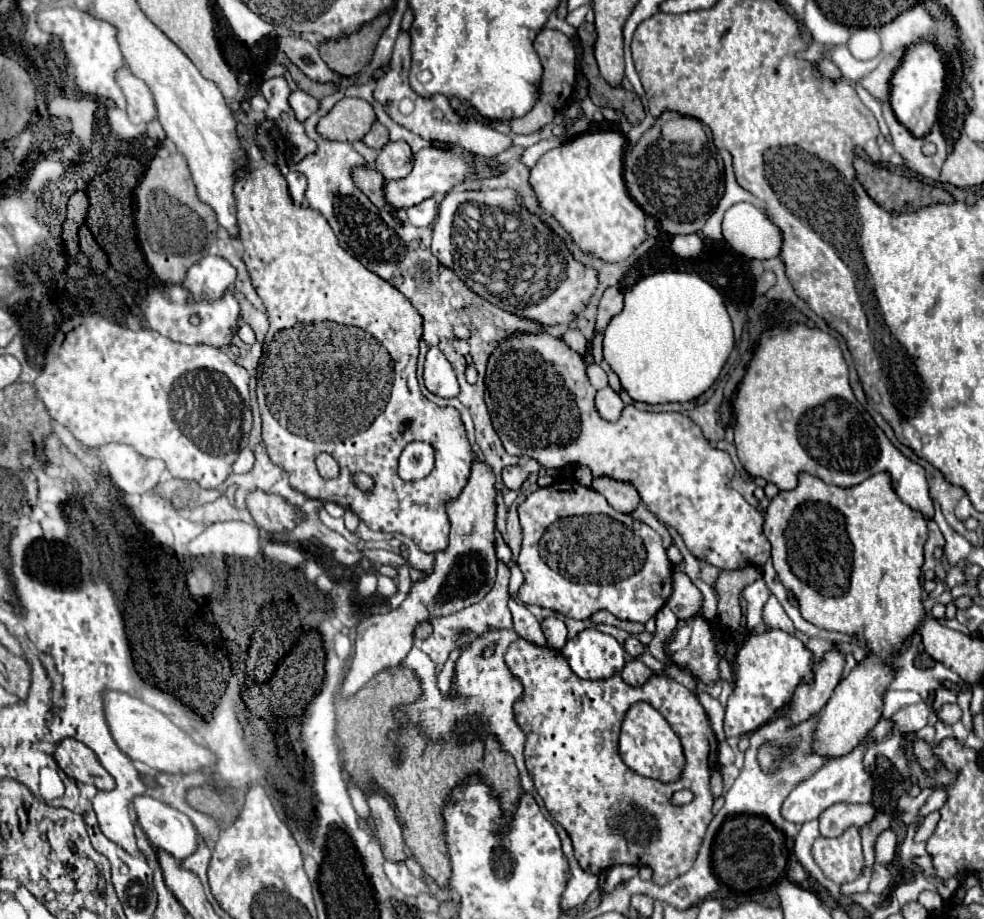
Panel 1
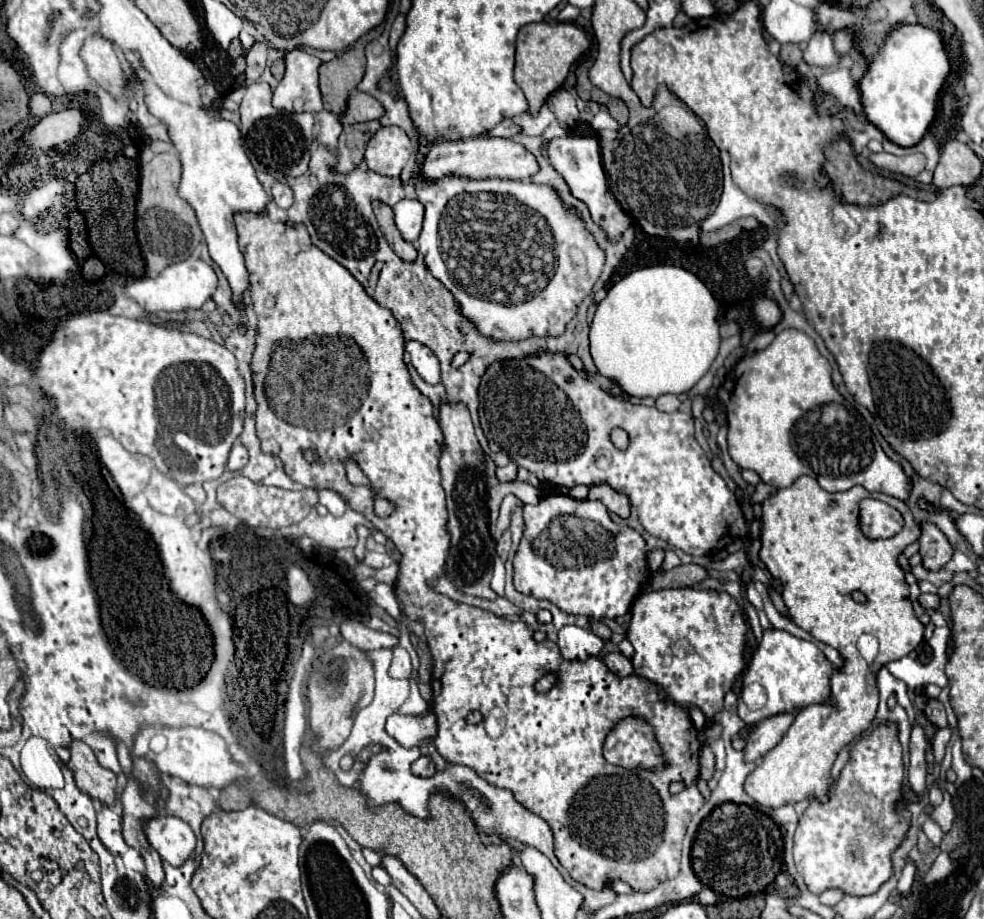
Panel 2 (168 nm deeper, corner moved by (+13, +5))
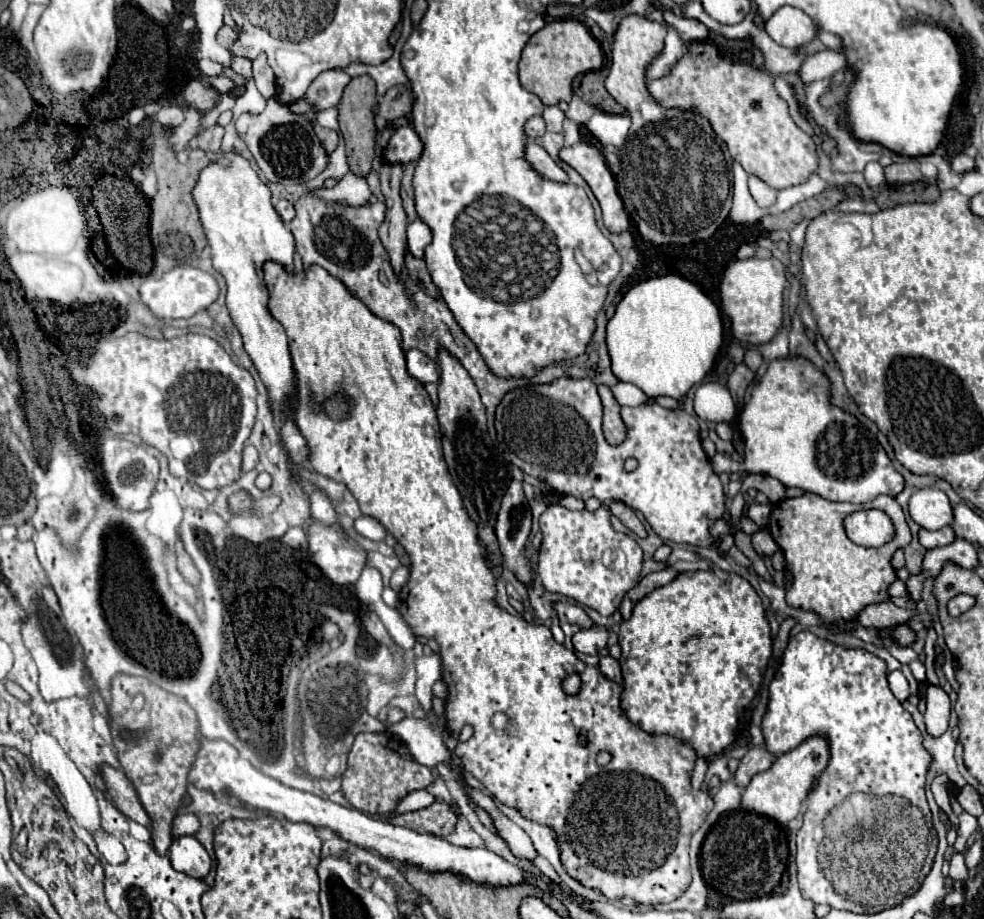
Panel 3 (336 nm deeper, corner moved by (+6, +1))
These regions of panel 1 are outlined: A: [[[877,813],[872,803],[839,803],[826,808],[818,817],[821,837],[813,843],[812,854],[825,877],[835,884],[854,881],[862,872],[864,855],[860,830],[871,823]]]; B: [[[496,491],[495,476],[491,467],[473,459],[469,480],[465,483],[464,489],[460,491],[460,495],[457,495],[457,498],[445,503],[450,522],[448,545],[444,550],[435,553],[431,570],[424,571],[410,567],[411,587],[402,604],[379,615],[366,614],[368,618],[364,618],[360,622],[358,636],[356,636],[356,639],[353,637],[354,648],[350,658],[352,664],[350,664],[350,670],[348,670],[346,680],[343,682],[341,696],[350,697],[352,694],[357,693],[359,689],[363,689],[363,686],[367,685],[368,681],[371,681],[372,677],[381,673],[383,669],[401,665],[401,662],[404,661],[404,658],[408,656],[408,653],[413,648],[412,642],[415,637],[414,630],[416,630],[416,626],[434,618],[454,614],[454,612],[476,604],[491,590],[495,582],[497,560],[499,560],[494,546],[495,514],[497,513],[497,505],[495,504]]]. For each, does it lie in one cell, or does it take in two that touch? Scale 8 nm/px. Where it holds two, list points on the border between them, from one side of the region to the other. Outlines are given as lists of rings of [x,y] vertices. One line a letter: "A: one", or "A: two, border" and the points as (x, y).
A: two, border (859, 830), (852, 826), (835, 837), (821, 837)
B: one

